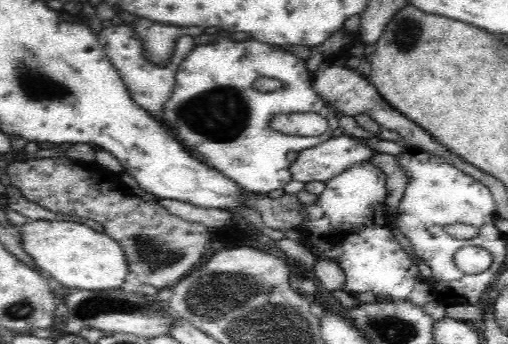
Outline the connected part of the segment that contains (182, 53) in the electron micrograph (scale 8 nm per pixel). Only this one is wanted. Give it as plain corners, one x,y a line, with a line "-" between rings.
129,24
121,26
111,25
110,27
101,29
96,35
110,63
117,69
119,76
128,88
132,99
142,109
151,114
153,119
159,121
169,132
176,136
172,128
162,120
162,105
165,104
166,100
169,100
173,92
174,84
176,83
177,68
180,67
184,58
195,47
193,46
193,38
185,36
185,38
177,39
176,52
171,56
171,60
165,66
159,66
158,64
150,63
146,59
146,56
142,54
142,45
138,42
138,37
134,34
134,30

